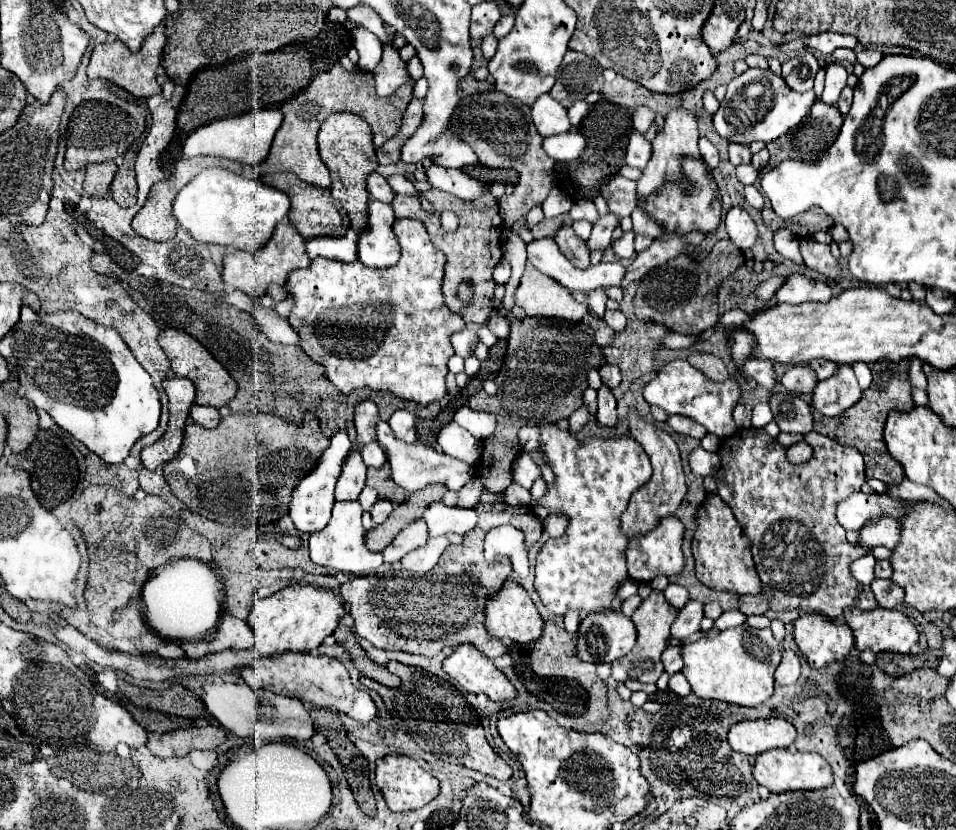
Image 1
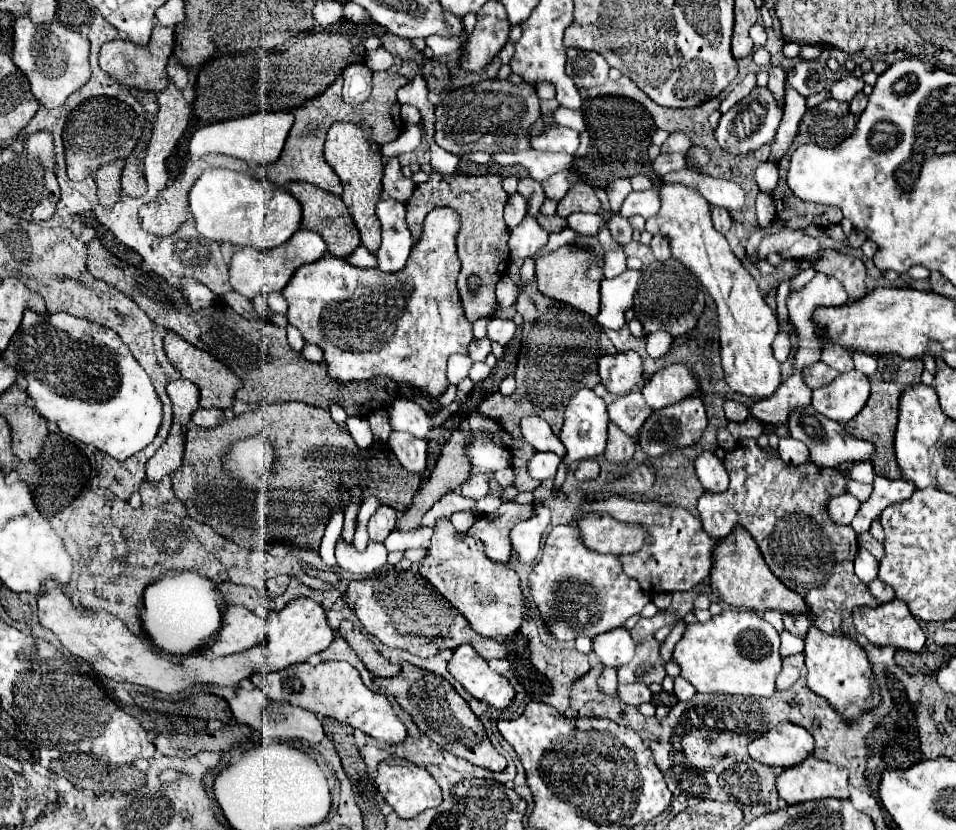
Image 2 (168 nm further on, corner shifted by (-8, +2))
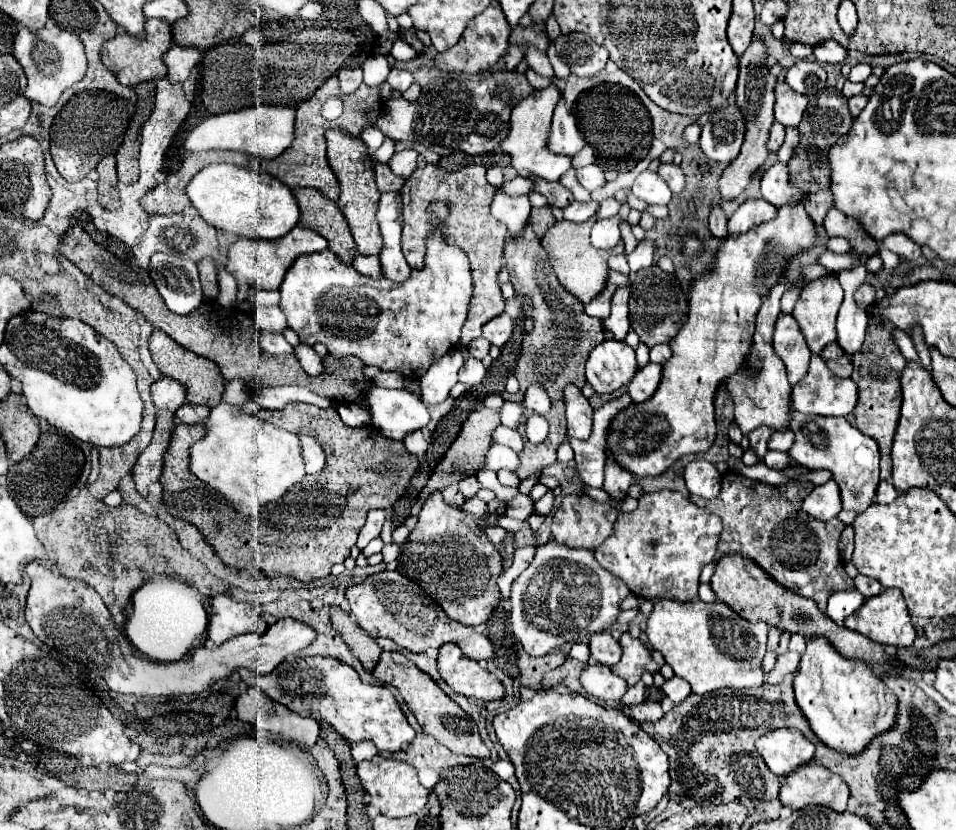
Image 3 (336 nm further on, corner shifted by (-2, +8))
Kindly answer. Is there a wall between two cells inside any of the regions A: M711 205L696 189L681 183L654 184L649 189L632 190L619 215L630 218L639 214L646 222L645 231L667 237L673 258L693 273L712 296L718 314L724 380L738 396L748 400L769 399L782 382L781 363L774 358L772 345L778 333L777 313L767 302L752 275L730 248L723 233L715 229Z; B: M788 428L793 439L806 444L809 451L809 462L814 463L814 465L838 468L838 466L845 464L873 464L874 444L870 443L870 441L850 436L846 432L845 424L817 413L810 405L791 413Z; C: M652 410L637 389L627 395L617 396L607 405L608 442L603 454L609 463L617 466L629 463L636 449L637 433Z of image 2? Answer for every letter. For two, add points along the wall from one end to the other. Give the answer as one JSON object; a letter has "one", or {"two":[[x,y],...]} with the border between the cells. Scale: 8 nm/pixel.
{"A":{"two":[[658,185],[659,210],[656,214],[646,219]]},"B":"one","C":{"two":[[609,422],[615,423],[635,439]]}}

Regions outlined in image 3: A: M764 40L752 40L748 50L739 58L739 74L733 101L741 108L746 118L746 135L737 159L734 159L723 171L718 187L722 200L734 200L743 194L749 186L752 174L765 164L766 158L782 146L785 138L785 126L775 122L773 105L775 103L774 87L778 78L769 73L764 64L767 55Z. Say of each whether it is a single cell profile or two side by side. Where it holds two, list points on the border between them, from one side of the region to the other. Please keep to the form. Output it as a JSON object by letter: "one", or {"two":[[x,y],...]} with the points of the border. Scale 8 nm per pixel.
{"A":{"two":[[774,121],[770,126],[764,145],[769,154]]}}

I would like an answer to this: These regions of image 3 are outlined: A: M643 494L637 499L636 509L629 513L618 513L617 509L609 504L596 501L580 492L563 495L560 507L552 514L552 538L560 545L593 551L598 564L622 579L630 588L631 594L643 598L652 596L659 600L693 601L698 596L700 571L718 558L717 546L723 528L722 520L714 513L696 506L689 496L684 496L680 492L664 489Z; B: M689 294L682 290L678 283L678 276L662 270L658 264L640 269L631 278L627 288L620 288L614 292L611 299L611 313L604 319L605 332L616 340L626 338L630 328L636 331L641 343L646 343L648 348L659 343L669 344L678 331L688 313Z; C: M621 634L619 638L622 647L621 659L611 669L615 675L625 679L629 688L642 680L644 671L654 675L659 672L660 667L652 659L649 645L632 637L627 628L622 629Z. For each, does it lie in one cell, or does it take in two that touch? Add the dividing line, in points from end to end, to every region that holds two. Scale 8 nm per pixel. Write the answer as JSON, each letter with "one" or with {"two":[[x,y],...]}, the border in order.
{"A":{"two":[[618,513],[613,523],[613,533],[593,551]]},"B":{"two":[[628,287],[628,319],[631,327]]},"C":"one"}

